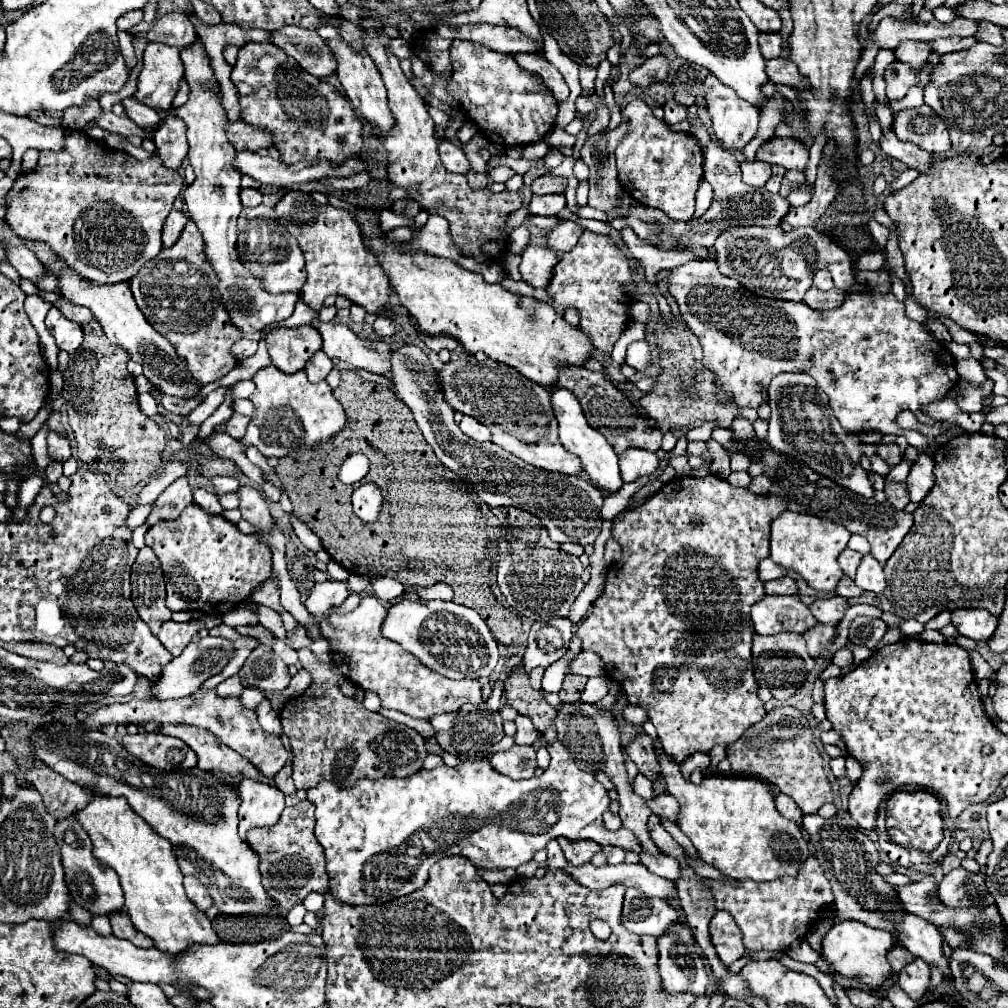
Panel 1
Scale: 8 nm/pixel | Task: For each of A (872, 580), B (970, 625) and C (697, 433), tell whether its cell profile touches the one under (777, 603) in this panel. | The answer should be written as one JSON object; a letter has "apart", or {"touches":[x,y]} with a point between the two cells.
{"A":"apart","B":"apart","C":"apart"}

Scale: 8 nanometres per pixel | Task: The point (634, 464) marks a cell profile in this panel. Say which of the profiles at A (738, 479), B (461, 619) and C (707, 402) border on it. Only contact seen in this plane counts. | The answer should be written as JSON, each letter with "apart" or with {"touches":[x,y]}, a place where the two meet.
{"A":"apart","B":"apart","C":"apart"}

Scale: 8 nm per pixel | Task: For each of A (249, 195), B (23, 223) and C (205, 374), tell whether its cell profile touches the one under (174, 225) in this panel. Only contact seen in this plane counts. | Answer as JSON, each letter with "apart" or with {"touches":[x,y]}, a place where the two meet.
{"A":"apart","B":{"touches":[162,227]},"C":{"touches":[178,237]}}

